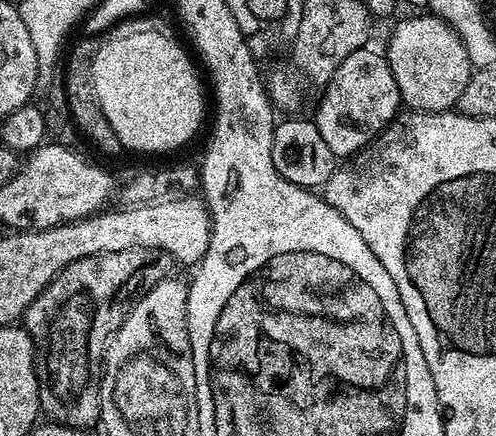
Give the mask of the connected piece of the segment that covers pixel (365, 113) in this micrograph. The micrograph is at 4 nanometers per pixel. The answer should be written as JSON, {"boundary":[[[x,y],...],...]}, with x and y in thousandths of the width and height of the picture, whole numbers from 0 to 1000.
{"boundary":[[[740,106],[698,128],[647,213],[651,220],[633,264],[633,278],[649,310],[649,321],[663,330],[665,344],[679,362],[708,360],[732,342],[798,268],[810,239],[802,193],[794,186],[794,170],[786,161],[780,131],[768,117],[762,122],[750,112]]]}

